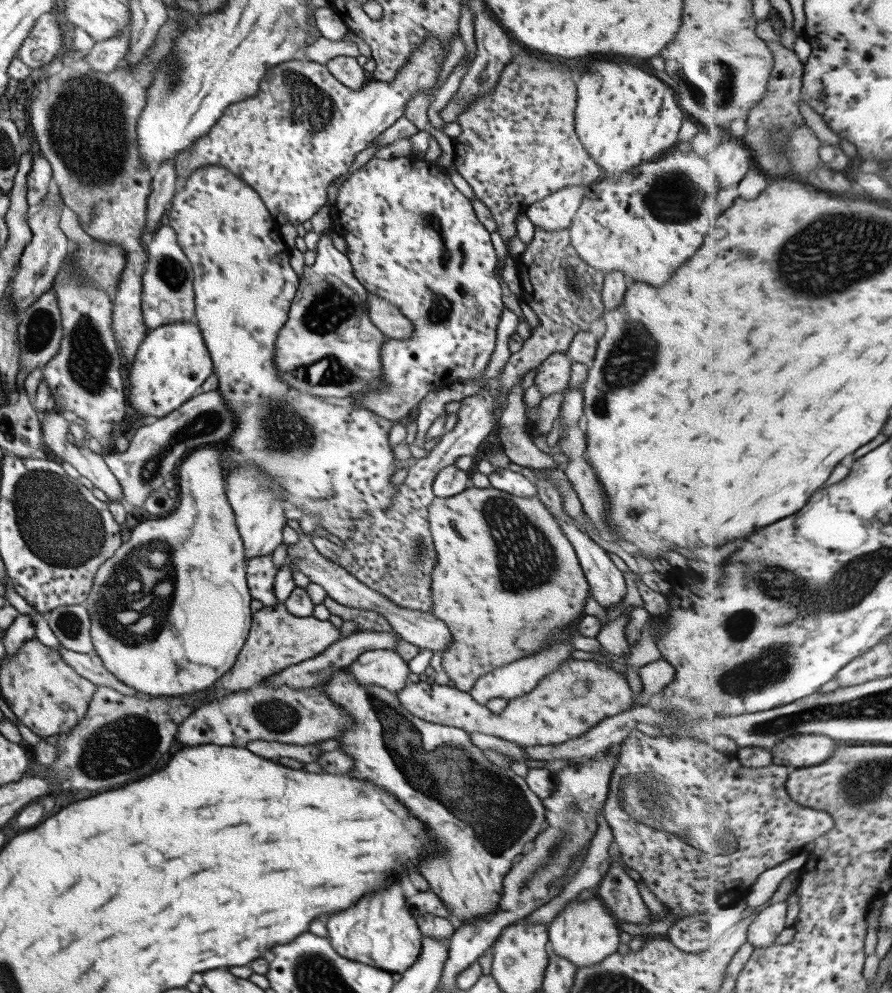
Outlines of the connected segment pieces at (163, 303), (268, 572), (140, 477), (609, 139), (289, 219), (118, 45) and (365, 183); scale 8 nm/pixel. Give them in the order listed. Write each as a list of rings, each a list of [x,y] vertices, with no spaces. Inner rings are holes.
[[[164,222],[156,229],[146,245],[147,260],[141,277],[140,309],[143,324],[148,330],[167,323],[194,320],[192,268],[181,252],[175,232]]]
[[[263,555],[246,560],[246,585],[252,599],[262,602],[263,606],[277,603],[273,594],[273,581],[276,568],[271,555]]]
[[[215,388],[207,392],[197,392],[194,397],[183,402],[175,410],[161,418],[146,421],[135,431],[123,452],[110,452],[103,456],[111,474],[117,479],[122,490],[123,504],[129,514],[143,514],[143,501],[150,492],[162,487],[170,477],[172,467],[197,447],[211,445],[217,440],[227,439],[233,432],[234,414],[226,405],[222,392]]]
[[[591,60],[583,68],[583,72],[576,74],[575,81],[574,131],[587,154],[590,154],[593,162],[597,164],[600,172],[598,180],[631,172],[633,167],[642,165],[643,162],[653,162],[678,145],[677,133],[685,114],[678,102],[675,102],[671,87],[663,84],[653,74],[647,74],[629,62]]]
[[[427,37],[418,49],[412,50],[406,63],[389,82],[368,77],[357,90],[343,86],[325,65],[305,58],[269,67],[259,81],[255,94],[228,104],[206,135],[197,138],[188,149],[174,154],[175,182],[183,185],[183,180],[187,182],[193,170],[199,170],[199,167],[221,166],[255,190],[278,227],[284,223],[296,227],[324,206],[327,186],[347,174],[355,155],[367,148],[382,130],[403,117],[406,104],[414,97],[414,92],[434,88],[438,74],[443,71],[441,62],[447,58],[447,53],[435,37]]]
[[[125,27],[115,36],[95,42],[89,53],[83,59],[93,69],[102,73],[108,73],[122,64],[124,56],[130,49],[130,30]]]
[[[415,154],[412,156],[398,155],[395,158],[383,160],[373,156],[366,164],[363,164],[356,172],[347,176],[347,179],[337,189],[337,197],[333,204],[329,206],[330,220],[334,232],[343,237],[346,243],[346,257],[352,266],[354,277],[359,280],[361,286],[369,294],[379,296],[381,300],[395,306],[397,310],[412,324],[411,334],[404,339],[385,339],[380,346],[379,362],[380,362],[380,382],[382,387],[374,391],[366,393],[355,393],[349,396],[351,404],[356,404],[361,408],[366,408],[369,412],[386,418],[387,420],[396,421],[398,418],[405,416],[414,404],[418,402],[432,390],[449,386],[454,382],[462,380],[472,380],[472,378],[480,378],[490,359],[490,354],[495,348],[495,326],[501,322],[501,314],[503,304],[501,303],[501,290],[499,282],[495,279],[495,251],[490,242],[490,234],[481,225],[481,222],[475,217],[473,208],[469,199],[465,198],[461,192],[458,192],[446,172],[442,167],[437,166],[434,162],[426,161],[426,159],[417,159]]]

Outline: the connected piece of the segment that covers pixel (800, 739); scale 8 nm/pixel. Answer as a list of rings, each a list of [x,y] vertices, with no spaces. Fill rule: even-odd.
[[[824,734],[789,735],[772,748],[772,762],[791,769],[812,767],[830,759],[837,745]]]

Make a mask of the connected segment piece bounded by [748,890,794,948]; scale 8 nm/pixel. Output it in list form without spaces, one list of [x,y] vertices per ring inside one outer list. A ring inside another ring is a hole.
[[[791,890],[783,901],[779,901],[762,908],[754,923],[749,926],[748,941],[755,948],[771,948],[783,930],[790,925],[788,916],[788,897],[794,891]]]

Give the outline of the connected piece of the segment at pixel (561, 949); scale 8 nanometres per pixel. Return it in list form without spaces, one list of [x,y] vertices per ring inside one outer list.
[[[573,898],[547,924],[548,952],[566,958],[577,969],[597,964],[617,950],[621,931],[618,924],[597,898],[591,900]]]

